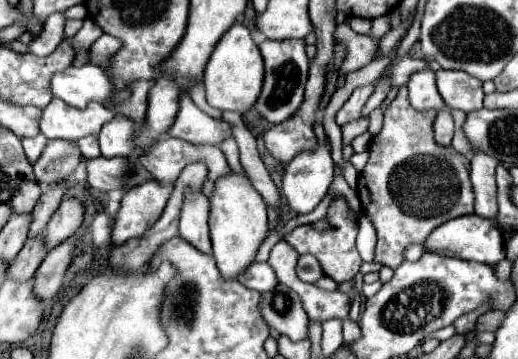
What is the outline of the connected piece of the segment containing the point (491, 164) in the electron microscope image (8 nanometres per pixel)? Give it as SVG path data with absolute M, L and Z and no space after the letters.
M476 151L470 157L470 181L474 187L474 195L476 195L474 213L480 217L488 217L488 219L494 219L498 213L496 179L494 179L496 165L498 165L498 159L482 151Z

